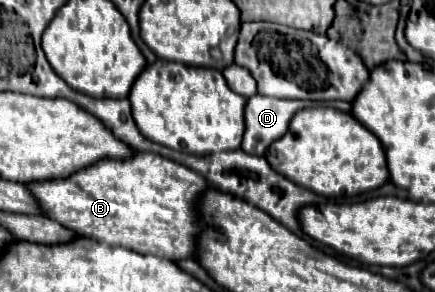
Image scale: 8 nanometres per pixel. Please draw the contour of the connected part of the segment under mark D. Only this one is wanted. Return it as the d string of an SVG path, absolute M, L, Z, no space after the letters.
M260 94L248 98L242 150L254 156L264 156L266 148L288 132L292 116L308 106L312 106L308 100L280 100Z

